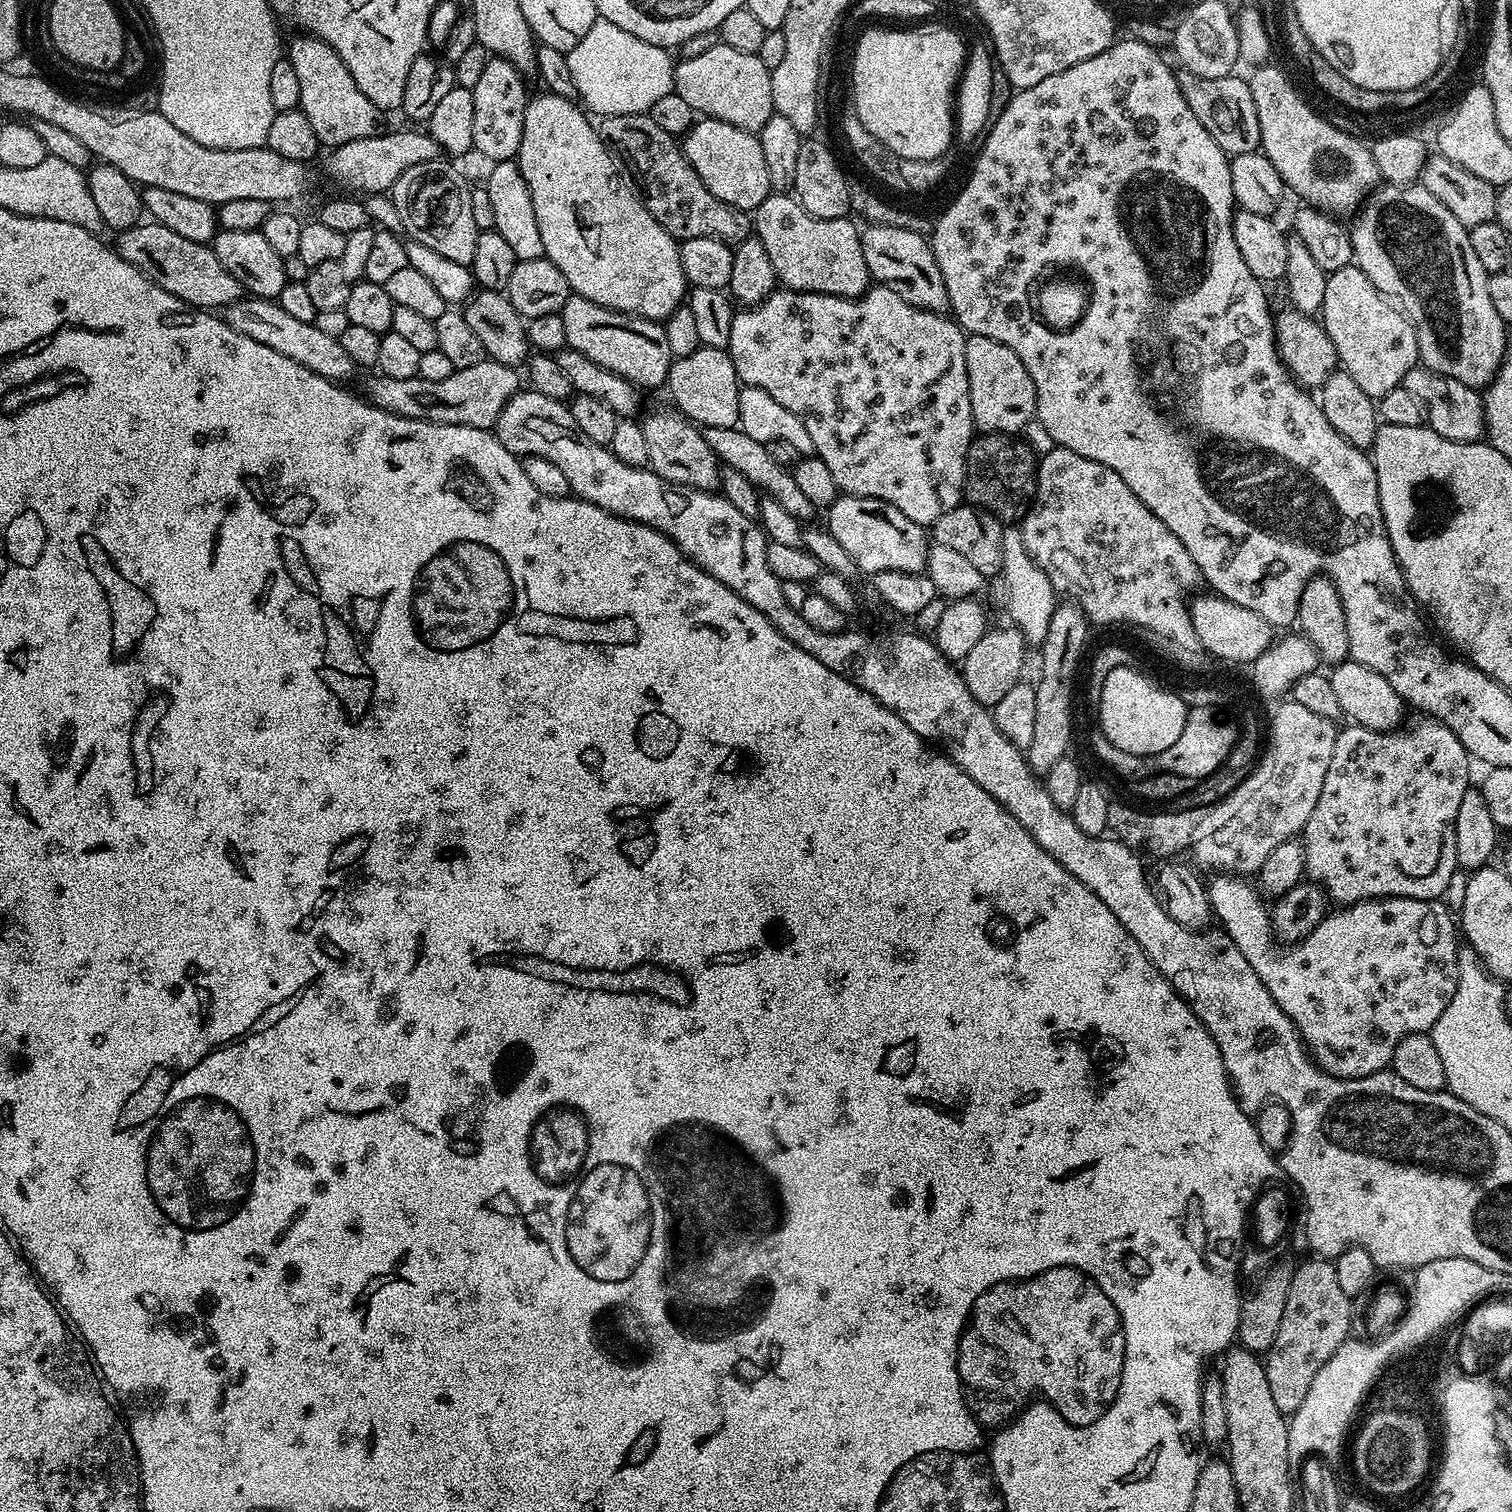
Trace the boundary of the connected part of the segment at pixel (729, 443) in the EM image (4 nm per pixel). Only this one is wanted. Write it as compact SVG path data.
M739 427L706 428L703 429L703 434L710 450L714 450L721 465L738 470L738 474L742 474L751 484L755 484L757 489L764 491L765 488L764 492L769 497L778 501L800 522L808 522L813 519L814 505L810 502L810 498L806 498L806 494L802 494L802 490L798 490L798 482L794 482L791 471L785 465L774 462L774 458L770 458L767 444L754 442L754 438L750 438L750 434L741 432Z

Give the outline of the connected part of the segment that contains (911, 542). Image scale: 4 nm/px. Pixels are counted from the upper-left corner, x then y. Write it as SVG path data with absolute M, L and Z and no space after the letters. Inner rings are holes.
M837 495L836 501L826 509L826 527L834 538L854 558L861 573L875 574L882 570L923 573L927 566L929 537L921 525L910 522L902 510L882 502L878 498ZM925 536L925 537L924 537Z

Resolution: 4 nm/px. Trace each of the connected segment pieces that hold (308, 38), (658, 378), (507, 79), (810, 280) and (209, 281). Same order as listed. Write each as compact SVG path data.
M296 34L292 45L287 45L286 59L298 73L298 91L302 93L299 111L310 118L310 127L314 129L317 141L321 145L329 144L332 150L346 142L354 142L358 138L377 135L382 119L380 109L358 90L358 82L346 70L346 62L338 58L335 50L325 40L319 40L311 34Z
M575 294L569 295L564 311L559 315L566 326L567 347L578 350L578 354L590 362L641 389L656 388L659 384L661 387L667 381L674 357L666 342L663 323L627 312L615 312Z
M490 58L486 70L478 78L478 86L472 88L474 98L474 138L472 147L488 159L499 162L513 159L519 153L524 125L524 108L528 105L530 92L524 89L525 77L509 60Z
M769 194L754 209L754 235L766 246L770 266L774 266L777 281L793 292L825 292L831 296L863 296L870 287L866 257L862 254L861 229L851 224L848 216L842 218L814 218L804 209L795 195Z
M155 222L135 224L119 233L115 239L116 253L123 260L193 309L220 310L241 299L242 289L238 278L234 278L234 274L230 274L230 270L218 262L209 245L190 242L190 238L182 238L182 234L174 234L174 230Z

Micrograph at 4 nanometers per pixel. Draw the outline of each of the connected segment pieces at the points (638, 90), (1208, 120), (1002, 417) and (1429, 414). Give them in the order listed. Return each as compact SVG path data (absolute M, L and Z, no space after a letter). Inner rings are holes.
M596 19L594 26L586 30L586 38L566 55L576 95L581 101L584 99L583 107L589 113L597 112L597 117L651 113L658 98L666 98L674 91L673 53L626 34L622 26L614 26L609 20Z
M1180 70L1176 72L1176 81L1180 83L1182 94L1190 110L1194 110L1198 122L1210 130L1210 138L1214 138L1214 142L1218 142L1229 157L1250 154L1260 148L1258 109L1254 106L1254 94L1250 94L1245 77L1233 74L1222 78L1198 78L1193 72Z
M969 335L966 339L966 378L970 382L973 425L984 434L1020 434L1036 414L1034 378L1022 366L1022 358L994 338Z
M1423 366L1412 368L1410 374L1406 374L1402 387L1418 398L1424 408L1427 427L1442 434L1444 440L1475 444L1485 435L1484 402L1477 389L1467 388L1462 382L1446 378Z

